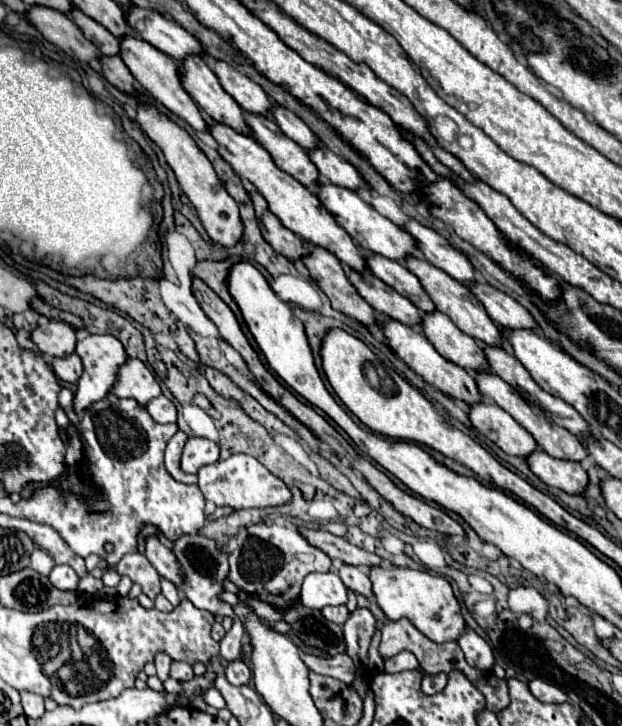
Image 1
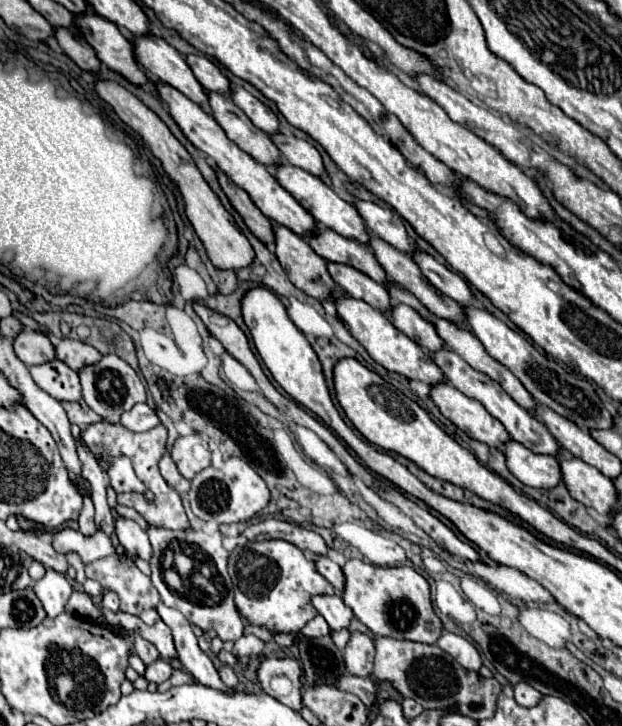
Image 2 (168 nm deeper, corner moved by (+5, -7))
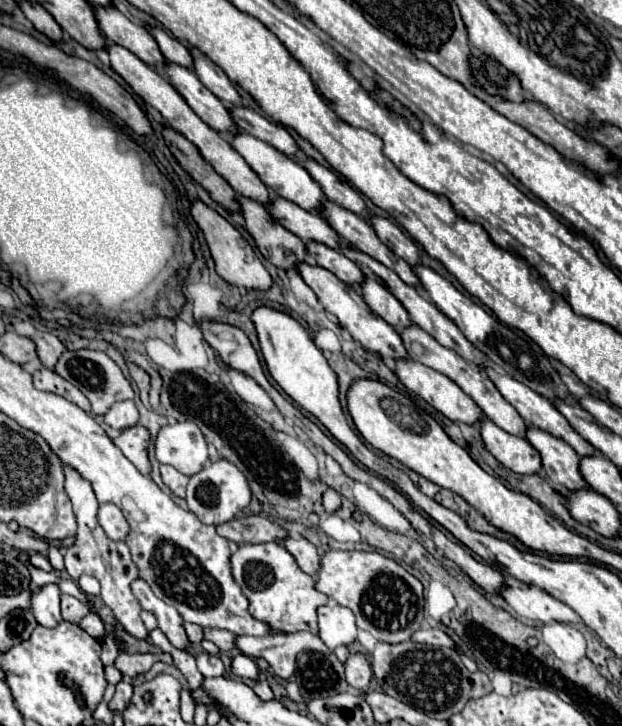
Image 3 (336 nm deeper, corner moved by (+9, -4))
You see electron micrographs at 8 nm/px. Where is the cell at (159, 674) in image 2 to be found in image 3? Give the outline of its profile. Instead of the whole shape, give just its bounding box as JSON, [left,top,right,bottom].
[114,652,173,677]

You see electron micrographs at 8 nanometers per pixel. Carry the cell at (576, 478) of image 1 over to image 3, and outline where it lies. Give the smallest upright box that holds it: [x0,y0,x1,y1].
[478,417,542,473]

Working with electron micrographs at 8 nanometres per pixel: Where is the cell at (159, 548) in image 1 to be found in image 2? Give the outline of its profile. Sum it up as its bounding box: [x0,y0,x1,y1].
[116,518,152,562]

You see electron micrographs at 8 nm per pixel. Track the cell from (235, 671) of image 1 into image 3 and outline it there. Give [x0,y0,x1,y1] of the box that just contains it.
[196,651,224,677]

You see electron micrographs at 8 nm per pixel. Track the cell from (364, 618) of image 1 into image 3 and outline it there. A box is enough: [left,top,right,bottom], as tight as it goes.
[346,655,372,695]

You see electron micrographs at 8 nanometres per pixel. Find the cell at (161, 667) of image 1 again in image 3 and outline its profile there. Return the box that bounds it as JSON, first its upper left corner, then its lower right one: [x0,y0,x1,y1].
[64,465,148,639]

